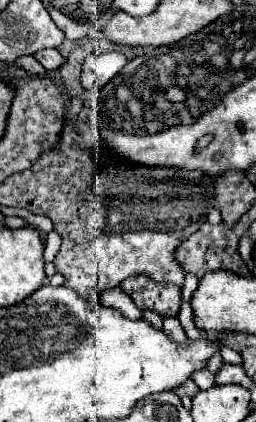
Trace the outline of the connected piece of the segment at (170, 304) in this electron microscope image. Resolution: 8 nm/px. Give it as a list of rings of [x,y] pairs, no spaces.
[[[149,281],[149,285],[143,289],[145,291],[145,309],[151,309],[155,313],[159,313],[161,317],[177,317],[179,309],[181,309],[181,287],[177,285],[169,285],[169,289],[153,285],[153,281]]]

